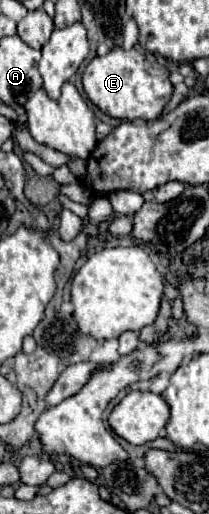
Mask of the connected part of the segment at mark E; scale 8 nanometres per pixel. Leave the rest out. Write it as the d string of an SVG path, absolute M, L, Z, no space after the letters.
M113 48L107 56L95 56L87 68L83 70L83 88L87 98L107 116L111 118L119 118L119 120L155 120L161 116L165 104L169 102L171 94L173 94L173 86L169 82L169 70L165 66L161 66L157 60L149 58L145 52L141 52L139 48L133 50L123 50L123 48Z

